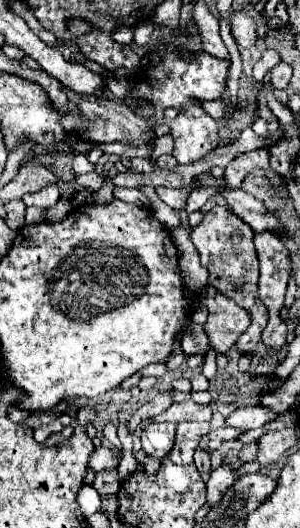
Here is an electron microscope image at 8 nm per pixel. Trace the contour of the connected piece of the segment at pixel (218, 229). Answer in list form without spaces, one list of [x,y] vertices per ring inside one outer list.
[[[213,207],[205,213],[203,221],[191,231],[191,241],[195,249],[199,251],[201,265],[209,271],[209,285],[239,303],[243,309],[251,313],[251,327],[247,327],[235,347],[241,355],[249,355],[255,351],[261,331],[267,325],[267,311],[261,299],[257,299],[257,279],[259,279],[259,261],[253,245],[253,229],[241,221],[235,213],[231,213],[227,207]]]

